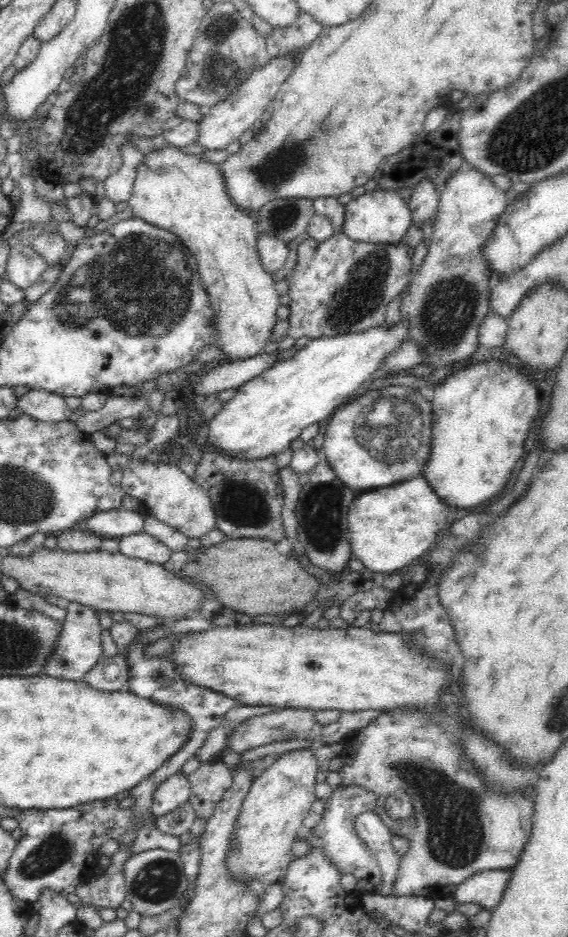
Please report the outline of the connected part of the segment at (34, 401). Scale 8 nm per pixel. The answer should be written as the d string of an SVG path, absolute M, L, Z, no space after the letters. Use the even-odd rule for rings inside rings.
M30 389L18 398L17 408L22 415L31 416L41 422L69 421L73 410L67 406L63 398L46 390Z

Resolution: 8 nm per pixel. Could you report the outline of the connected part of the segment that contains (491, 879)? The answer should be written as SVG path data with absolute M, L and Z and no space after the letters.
M510 869L483 871L462 882L451 896L460 904L474 903L481 909L494 910L502 901L512 876Z

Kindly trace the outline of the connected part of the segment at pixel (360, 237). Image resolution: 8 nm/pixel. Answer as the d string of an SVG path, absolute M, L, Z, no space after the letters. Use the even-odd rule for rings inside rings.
M374 189L364 191L344 205L344 216L339 230L344 236L356 242L397 243L411 224L410 209L398 192Z

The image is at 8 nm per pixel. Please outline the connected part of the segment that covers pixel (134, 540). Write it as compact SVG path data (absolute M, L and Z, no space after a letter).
M144 531L118 539L119 551L126 556L161 565L166 565L171 560L172 550L162 541Z

